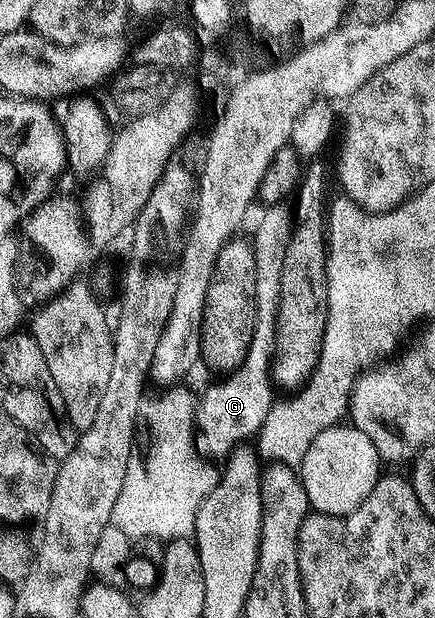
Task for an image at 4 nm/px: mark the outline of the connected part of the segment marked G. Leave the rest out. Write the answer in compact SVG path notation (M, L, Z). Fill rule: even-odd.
M275 203L263 209L260 221L256 224L256 233L250 236L254 250L254 302L256 303L256 329L250 342L250 350L235 371L217 384L212 384L201 395L196 410L198 425L198 444L209 457L227 457L228 453L243 443L248 436L269 423L274 403L274 385L270 377L272 350L276 342L276 314L280 291L282 290L282 262L286 259L286 246L294 227L294 216L284 209L283 203Z

